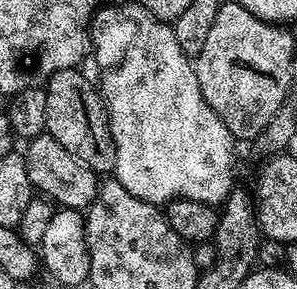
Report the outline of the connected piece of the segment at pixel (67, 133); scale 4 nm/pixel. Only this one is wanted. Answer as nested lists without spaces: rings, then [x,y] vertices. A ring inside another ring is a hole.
[[[80,68],[61,69],[52,73],[43,88],[47,95],[47,123],[45,132],[52,135],[59,147],[71,151],[88,169],[98,175],[109,175],[115,170],[115,143],[109,130],[109,115],[104,100]]]

